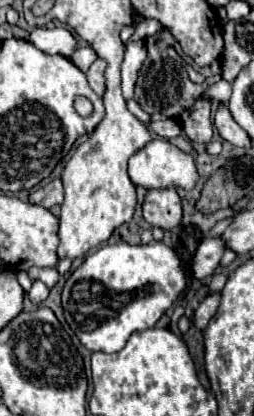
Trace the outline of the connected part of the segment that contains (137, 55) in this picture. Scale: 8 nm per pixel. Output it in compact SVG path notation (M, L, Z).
M127 42L125 44L125 60L121 66L121 88L125 100L133 98L133 88L137 82L137 74L147 58L145 42Z

